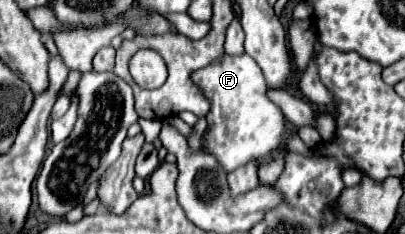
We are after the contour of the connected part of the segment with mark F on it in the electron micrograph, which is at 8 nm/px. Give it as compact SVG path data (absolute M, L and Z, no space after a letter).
M224 54L220 60L196 70L192 74L192 82L210 100L202 150L214 156L226 172L232 172L248 162L262 162L270 152L278 150L286 142L284 114L280 106L266 96L268 86L258 64L250 56Z

